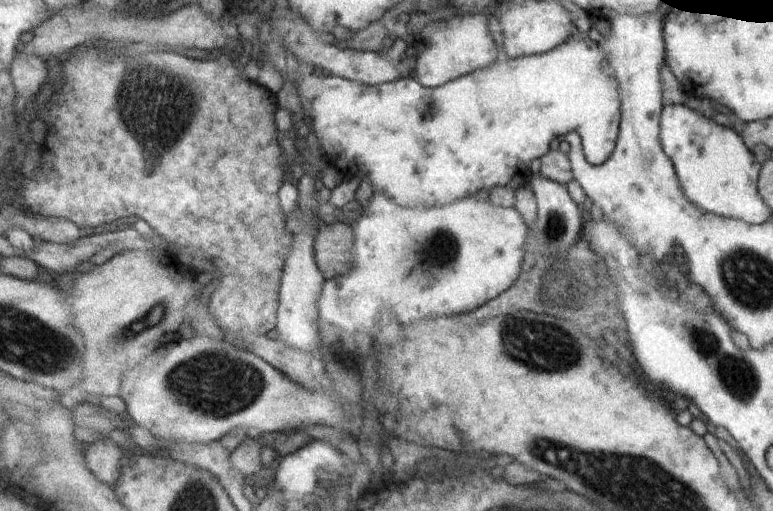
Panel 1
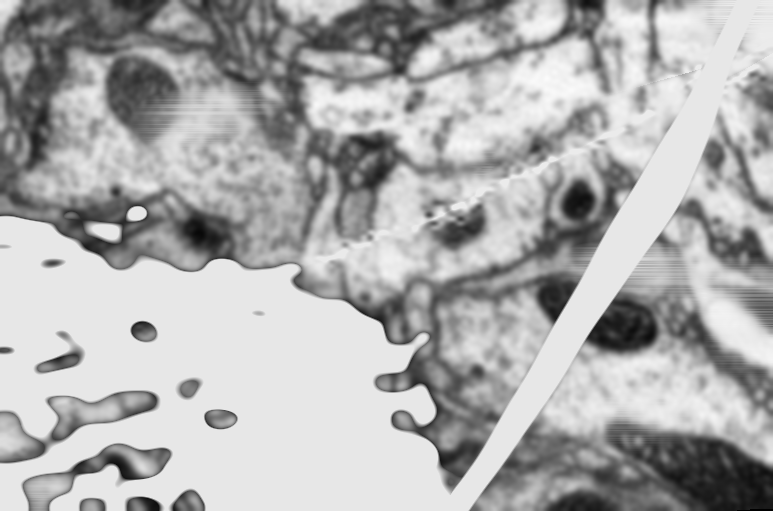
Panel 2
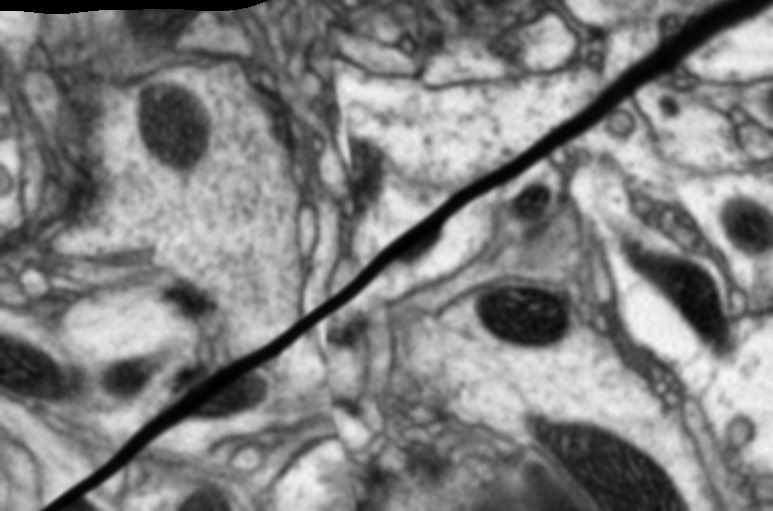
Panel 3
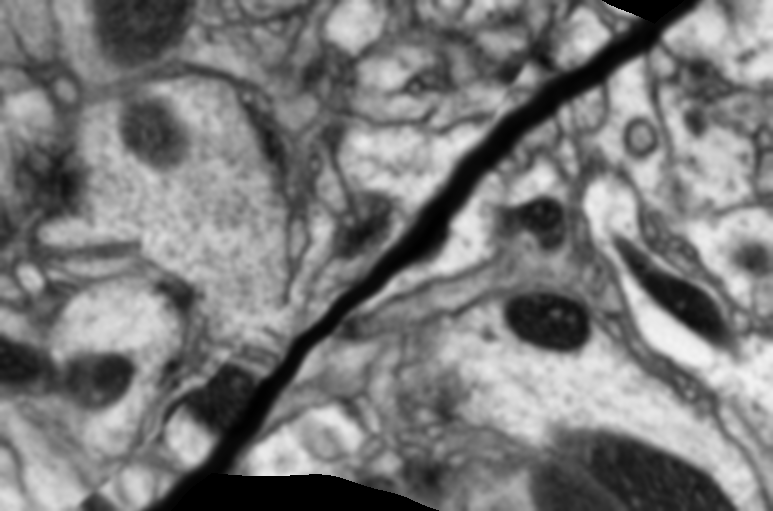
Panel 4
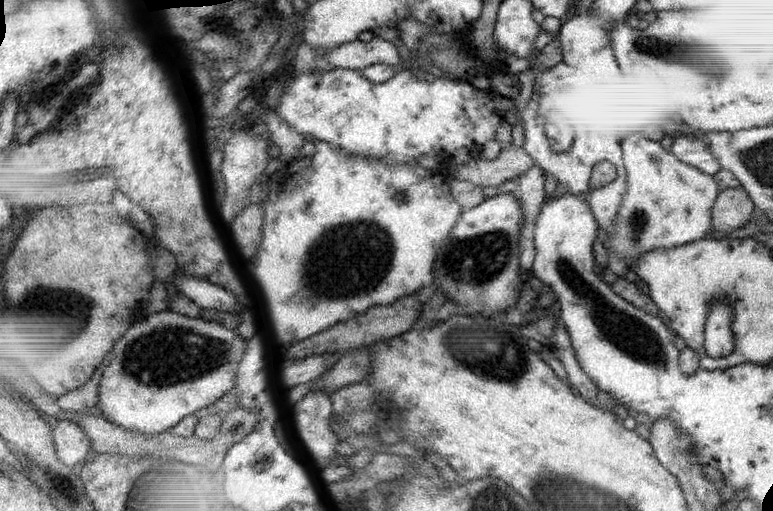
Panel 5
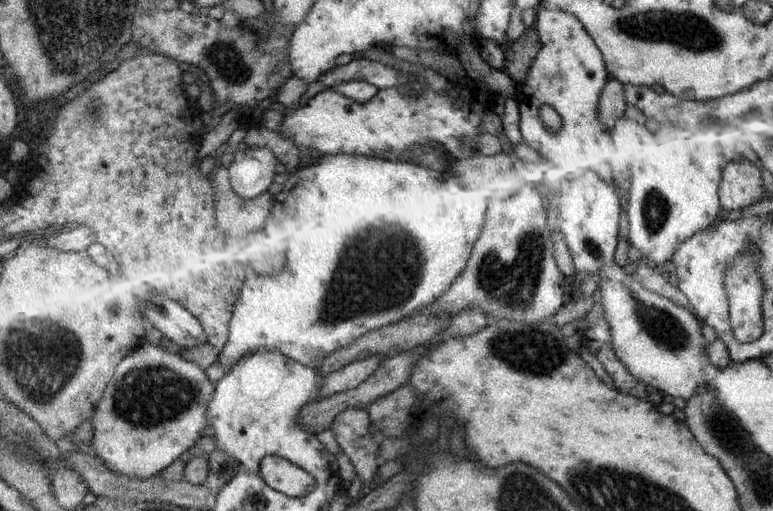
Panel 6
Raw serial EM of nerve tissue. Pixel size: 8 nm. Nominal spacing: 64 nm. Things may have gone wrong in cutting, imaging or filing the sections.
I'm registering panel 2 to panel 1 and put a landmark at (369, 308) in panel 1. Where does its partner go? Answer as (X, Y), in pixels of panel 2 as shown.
(396, 263)

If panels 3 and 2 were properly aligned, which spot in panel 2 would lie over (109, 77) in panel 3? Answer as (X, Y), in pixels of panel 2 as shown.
(85, 47)

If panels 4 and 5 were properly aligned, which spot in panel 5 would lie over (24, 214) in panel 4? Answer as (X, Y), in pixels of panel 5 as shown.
(9, 132)

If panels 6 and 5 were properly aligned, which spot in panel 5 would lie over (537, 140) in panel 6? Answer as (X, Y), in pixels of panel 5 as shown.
(542, 149)

